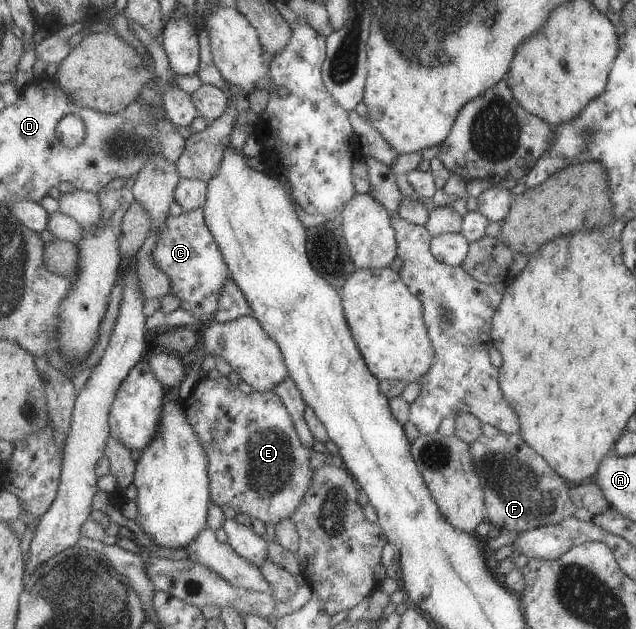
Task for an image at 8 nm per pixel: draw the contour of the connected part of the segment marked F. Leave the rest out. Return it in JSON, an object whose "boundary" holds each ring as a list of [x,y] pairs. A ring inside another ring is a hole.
{"boundary":[[[498,432],[491,438],[481,434],[468,447],[483,489],[485,516],[491,526],[500,531],[526,531],[573,516],[575,506],[568,495],[569,484],[519,434]]]}

